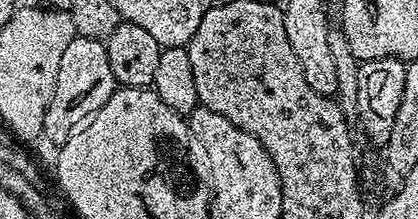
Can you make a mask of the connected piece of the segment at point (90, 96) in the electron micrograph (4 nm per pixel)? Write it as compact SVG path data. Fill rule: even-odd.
M80 36L73 38L59 60L59 76L55 76L55 88L47 104L41 129L44 141L54 142L61 147L79 127L92 118L93 113L118 89L115 76L111 72L111 60L107 60L107 48L102 40L91 40Z

